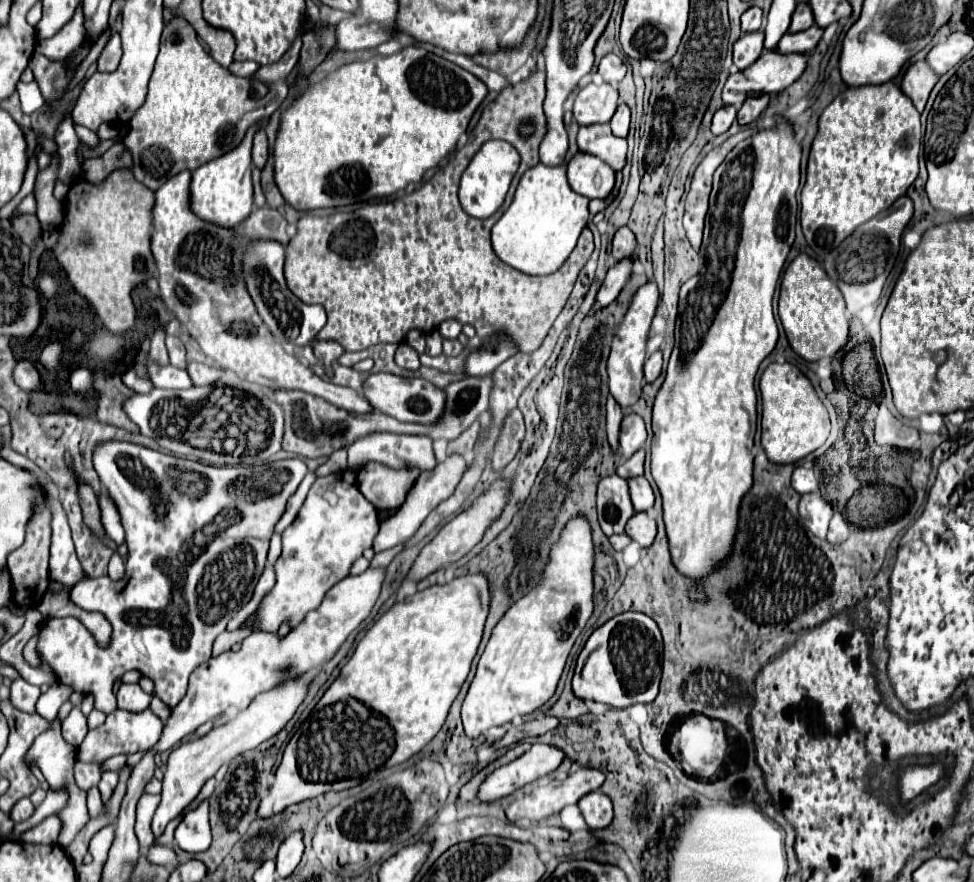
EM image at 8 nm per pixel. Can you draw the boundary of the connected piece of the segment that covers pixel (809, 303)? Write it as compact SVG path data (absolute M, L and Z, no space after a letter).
M799 254L785 270L779 296L779 318L783 322L791 348L805 360L815 362L825 356L835 356L849 340L849 322L845 318L845 300L839 288L829 280L817 260Z

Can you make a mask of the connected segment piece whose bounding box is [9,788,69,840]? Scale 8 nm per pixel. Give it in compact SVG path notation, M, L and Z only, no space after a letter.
M47 790L47 798L41 802L41 806L35 808L33 816L21 824L15 824L13 826L13 832L9 834L9 840L21 840L21 834L35 828L39 822L43 822L45 818L49 816L55 816L59 814L65 806L67 806L67 800L69 800L69 794L67 790Z

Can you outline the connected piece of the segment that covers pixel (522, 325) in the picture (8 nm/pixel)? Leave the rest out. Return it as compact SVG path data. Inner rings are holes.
M537 67L535 72L521 84L503 88L499 96L483 108L481 118L477 126L471 130L467 144L461 150L457 150L455 158L451 158L443 168L439 168L435 176L423 182L423 186L417 188L415 192L403 198L389 200L389 202L367 204L353 212L337 212L331 216L305 214L299 218L297 234L289 240L285 248L283 272L285 272L289 290L299 300L307 304L323 304L323 308L327 310L329 320L325 328L319 332L321 340L337 340L343 344L347 352L357 352L357 350L365 350L369 346L383 344L383 342L399 344L403 336L413 328L429 334L443 320L455 318L463 324L469 322L471 326L475 326L479 338L505 332L507 336L513 336L515 344L523 352L533 352L541 346L543 338L547 336L549 328L559 316L561 306L565 306L573 290L573 284L577 280L577 274L581 272L581 268L585 266L585 260L589 260L593 252L593 234L589 228L581 232L577 248L571 252L569 260L565 260L565 264L553 276L525 276L523 272L517 272L515 268L509 268L507 264L501 264L501 260L497 260L497 254L493 252L489 244L489 232L491 232L491 226L510 206L523 172L539 164L537 150L547 130L547 120L543 114L543 100L546 95L545 79L545 71ZM529 118L535 124L535 134L529 138L521 138L517 134L517 126L519 122ZM491 138L511 142L515 150L519 152L521 162L503 205L493 216L485 220L477 220L463 212L457 200L457 184L469 160L475 156L481 144Z

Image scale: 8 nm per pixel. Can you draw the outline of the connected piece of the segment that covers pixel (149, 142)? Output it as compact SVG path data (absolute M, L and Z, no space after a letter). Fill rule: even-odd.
M171 20L161 36L159 56L149 80L145 102L135 110L129 120L129 132L123 138L125 146L133 152L133 176L149 190L157 190L169 176L179 170L193 172L201 164L223 156L243 142L247 128L263 118L271 116L287 98L285 78L299 60L301 32L281 60L261 66L255 80L269 84L269 94L261 100L249 98L249 80L233 76L227 68L221 68L199 44L193 28L185 20Z

